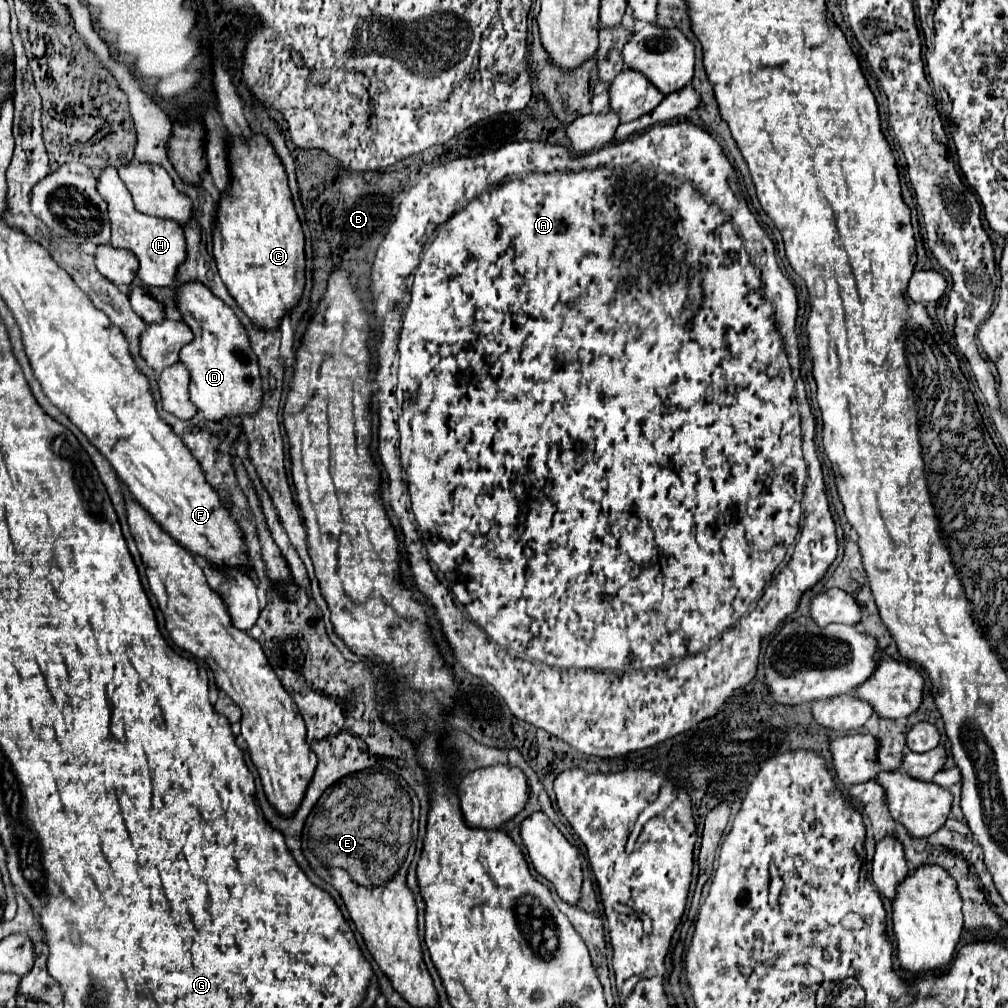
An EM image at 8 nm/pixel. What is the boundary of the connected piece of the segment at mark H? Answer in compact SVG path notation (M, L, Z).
M114 166L102 168L96 190L108 202L108 218L110 218L110 228L112 228L110 246L126 248L126 250L134 252L134 256L138 258L138 264L140 264L138 278L144 284L172 286L176 268L178 268L178 264L184 262L184 256L186 256L186 240L182 234L182 226L168 218L156 218L156 216L138 212L132 204L132 196L128 192L128 188L120 180L118 170Z

